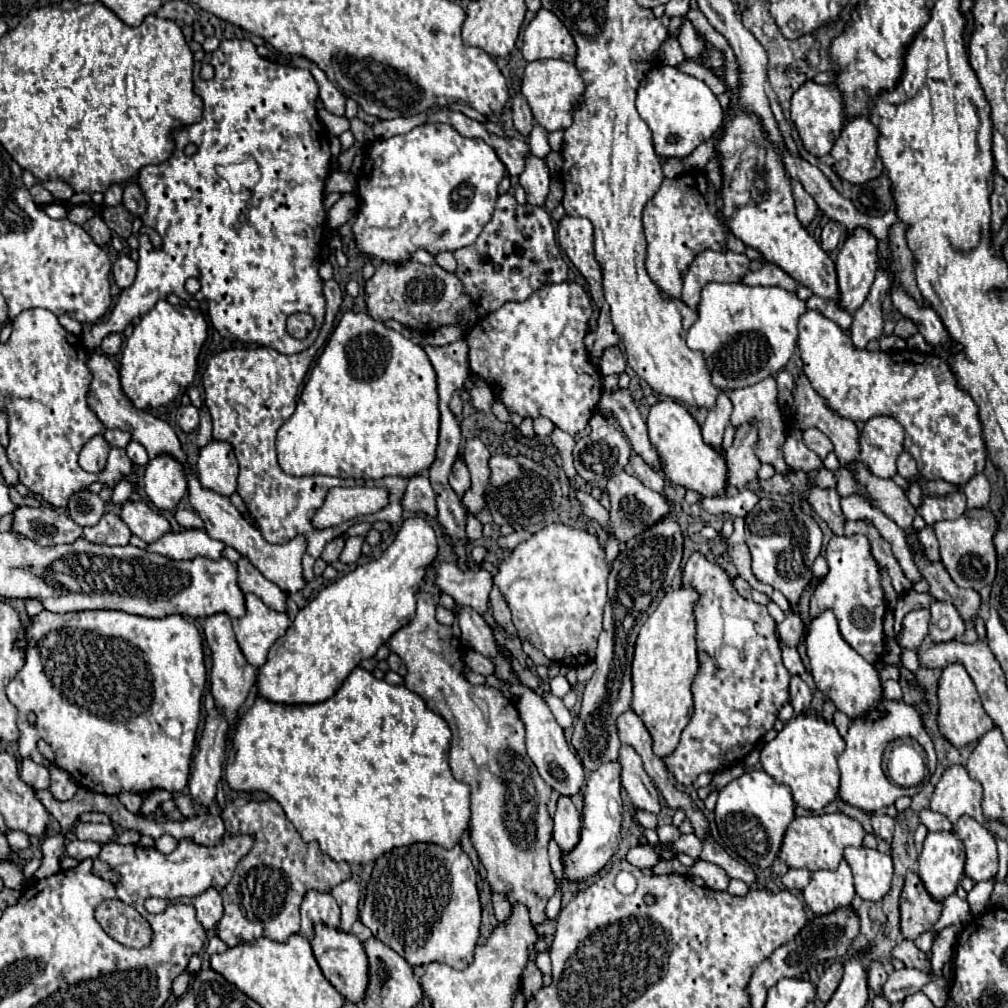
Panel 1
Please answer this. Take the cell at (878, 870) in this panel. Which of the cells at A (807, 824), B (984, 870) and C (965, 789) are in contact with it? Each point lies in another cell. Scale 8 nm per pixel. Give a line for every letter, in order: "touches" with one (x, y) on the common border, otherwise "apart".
A: touches (850, 846)
B: apart
C: apart

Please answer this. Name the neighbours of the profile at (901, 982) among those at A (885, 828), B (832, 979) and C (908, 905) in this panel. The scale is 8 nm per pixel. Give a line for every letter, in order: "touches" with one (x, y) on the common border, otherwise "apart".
A: apart
B: apart
C: apart

